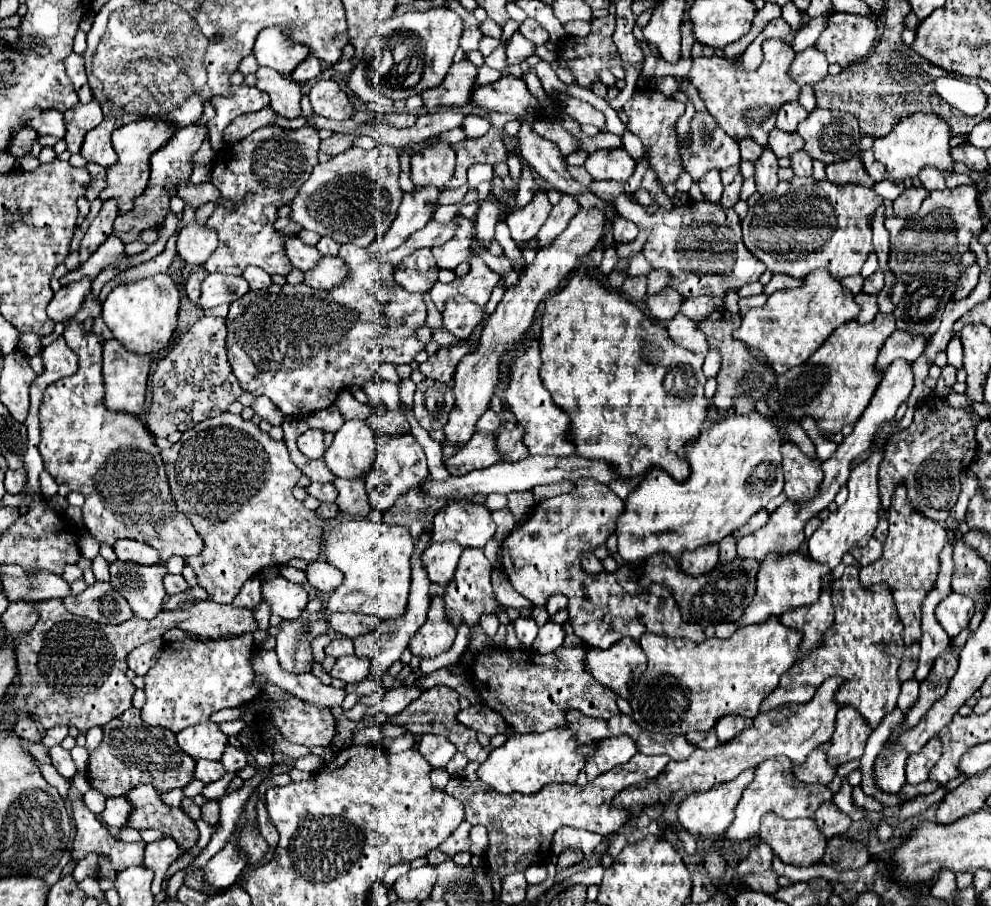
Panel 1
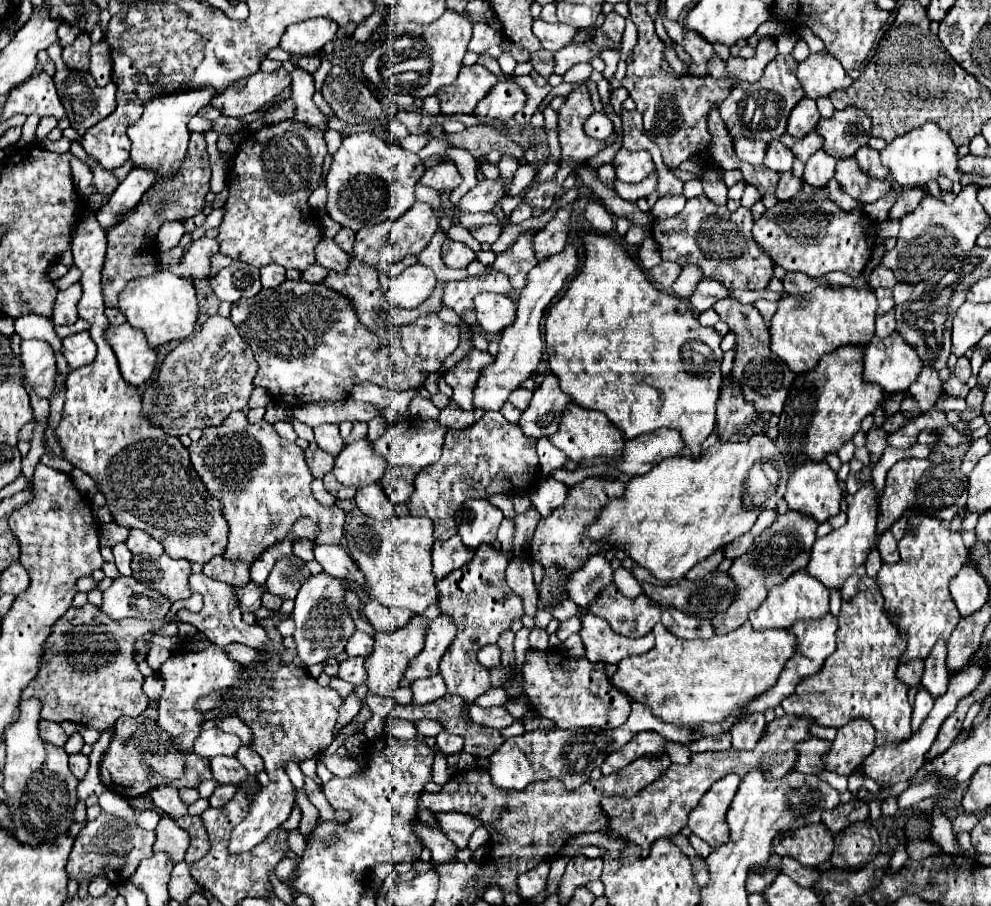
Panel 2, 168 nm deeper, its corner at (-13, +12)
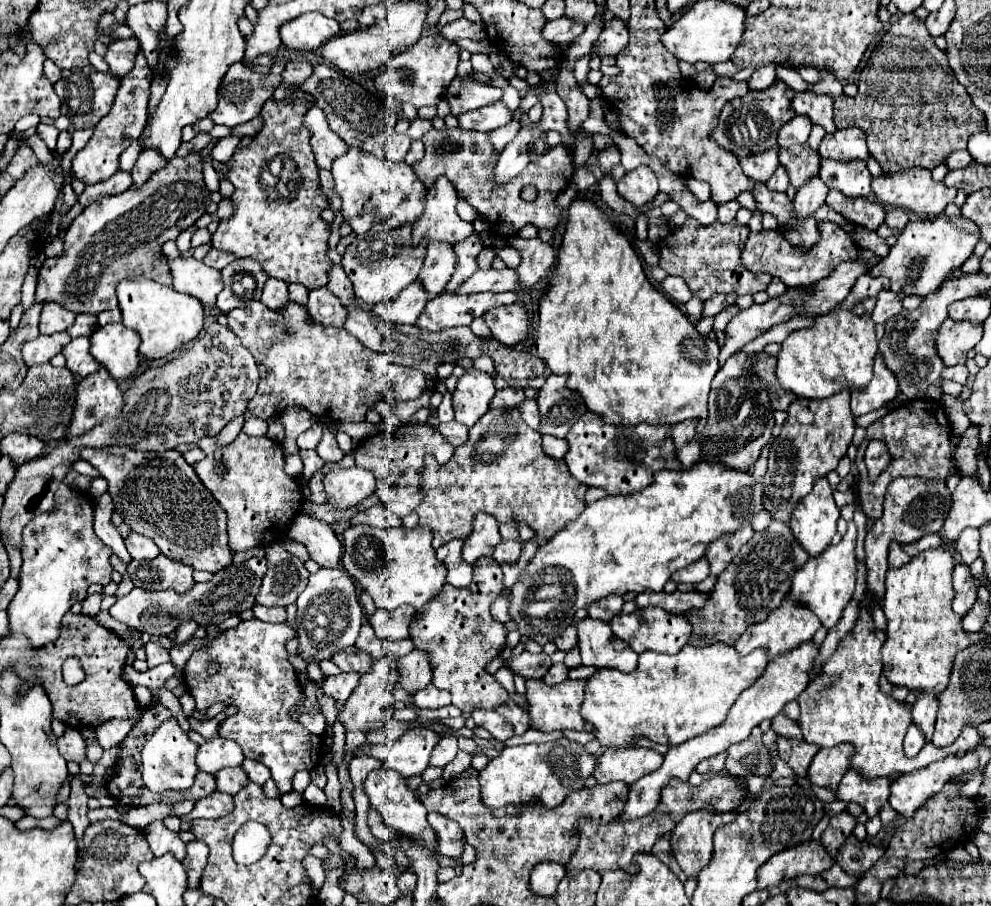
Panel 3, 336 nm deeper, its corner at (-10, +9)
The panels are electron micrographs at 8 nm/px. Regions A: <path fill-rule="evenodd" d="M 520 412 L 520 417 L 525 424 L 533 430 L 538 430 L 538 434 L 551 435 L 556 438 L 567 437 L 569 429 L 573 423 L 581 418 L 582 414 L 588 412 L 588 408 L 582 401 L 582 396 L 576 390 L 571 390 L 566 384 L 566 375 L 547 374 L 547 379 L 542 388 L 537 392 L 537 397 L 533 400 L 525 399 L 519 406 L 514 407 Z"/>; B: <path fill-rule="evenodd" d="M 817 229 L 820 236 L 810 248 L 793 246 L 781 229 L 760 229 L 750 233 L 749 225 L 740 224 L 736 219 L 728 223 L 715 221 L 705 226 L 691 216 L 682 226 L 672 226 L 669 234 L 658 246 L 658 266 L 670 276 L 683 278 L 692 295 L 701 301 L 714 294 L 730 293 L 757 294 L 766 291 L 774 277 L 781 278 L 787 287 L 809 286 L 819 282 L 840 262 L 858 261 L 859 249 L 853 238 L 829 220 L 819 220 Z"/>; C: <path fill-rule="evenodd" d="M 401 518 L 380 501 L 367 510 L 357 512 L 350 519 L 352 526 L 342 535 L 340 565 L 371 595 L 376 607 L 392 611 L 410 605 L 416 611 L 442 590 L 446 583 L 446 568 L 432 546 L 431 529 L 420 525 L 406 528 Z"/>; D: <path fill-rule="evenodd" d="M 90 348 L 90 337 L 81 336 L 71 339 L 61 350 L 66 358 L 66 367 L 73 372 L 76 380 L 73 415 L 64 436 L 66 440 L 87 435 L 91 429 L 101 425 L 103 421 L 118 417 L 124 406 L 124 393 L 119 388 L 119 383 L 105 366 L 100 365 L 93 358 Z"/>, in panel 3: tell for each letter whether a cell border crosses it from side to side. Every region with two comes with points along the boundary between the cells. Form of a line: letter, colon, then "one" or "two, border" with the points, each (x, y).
A: two, border (534, 399), (538, 409), (538, 429)
B: two, border (749, 232), (740, 254), (742, 263), (748, 269), (768, 272), (774, 276)
C: two, border (352, 525), (365, 523), (384, 528), (402, 525)
D: two, border (100, 365), (95, 371), (86, 375), (74, 375)

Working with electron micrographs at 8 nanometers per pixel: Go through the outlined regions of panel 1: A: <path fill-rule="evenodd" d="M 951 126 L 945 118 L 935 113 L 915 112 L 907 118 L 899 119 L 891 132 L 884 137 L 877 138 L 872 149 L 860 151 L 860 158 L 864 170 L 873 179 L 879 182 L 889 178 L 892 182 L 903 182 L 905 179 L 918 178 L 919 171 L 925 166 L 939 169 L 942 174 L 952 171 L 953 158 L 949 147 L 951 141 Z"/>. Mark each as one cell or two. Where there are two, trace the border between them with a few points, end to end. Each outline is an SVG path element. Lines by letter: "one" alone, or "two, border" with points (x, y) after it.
A: two, border (872, 149), (873, 156), (883, 165), (887, 176)

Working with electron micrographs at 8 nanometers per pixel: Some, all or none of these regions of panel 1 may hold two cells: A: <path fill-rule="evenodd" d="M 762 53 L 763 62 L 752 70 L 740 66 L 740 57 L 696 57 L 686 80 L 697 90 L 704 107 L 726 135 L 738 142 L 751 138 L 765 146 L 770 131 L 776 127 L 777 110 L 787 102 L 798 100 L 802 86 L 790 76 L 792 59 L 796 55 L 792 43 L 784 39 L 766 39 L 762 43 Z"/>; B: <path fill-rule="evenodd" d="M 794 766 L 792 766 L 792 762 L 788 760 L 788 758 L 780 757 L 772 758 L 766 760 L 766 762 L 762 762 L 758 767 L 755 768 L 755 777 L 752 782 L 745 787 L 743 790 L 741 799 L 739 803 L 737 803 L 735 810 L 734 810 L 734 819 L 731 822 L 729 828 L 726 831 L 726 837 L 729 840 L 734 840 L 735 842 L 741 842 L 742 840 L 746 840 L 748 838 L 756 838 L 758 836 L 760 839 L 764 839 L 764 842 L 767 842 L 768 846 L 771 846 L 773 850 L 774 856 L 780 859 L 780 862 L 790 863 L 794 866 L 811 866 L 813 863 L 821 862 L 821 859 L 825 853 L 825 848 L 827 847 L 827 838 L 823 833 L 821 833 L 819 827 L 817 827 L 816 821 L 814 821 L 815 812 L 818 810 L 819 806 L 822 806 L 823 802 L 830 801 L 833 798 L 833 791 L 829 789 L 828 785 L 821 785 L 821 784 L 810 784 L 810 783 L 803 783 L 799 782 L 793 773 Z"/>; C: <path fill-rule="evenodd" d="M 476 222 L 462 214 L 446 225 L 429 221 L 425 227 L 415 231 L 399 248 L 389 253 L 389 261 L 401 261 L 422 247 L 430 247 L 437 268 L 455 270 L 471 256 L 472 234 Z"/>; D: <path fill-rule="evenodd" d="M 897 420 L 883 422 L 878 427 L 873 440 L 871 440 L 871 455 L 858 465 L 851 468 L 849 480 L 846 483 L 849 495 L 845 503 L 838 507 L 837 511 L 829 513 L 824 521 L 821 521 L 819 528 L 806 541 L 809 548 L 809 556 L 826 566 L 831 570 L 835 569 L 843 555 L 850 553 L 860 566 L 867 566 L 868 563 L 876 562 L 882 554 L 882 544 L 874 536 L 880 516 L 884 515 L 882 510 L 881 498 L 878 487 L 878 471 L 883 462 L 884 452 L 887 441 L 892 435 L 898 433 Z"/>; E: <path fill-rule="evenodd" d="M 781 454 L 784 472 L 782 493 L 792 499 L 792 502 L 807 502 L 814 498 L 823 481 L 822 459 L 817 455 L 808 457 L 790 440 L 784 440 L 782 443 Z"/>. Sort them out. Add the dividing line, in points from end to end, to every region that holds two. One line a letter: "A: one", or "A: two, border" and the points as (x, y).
A: one
B: two, border (813, 819), (810, 817), (782, 818), (776, 813), (767, 811), (760, 818), (758, 835)
C: two, border (454, 220), (454, 234), (442, 244), (431, 248)
D: two, border (874, 536), (866, 543), (862, 545), (856, 544), (847, 551)
E: one

